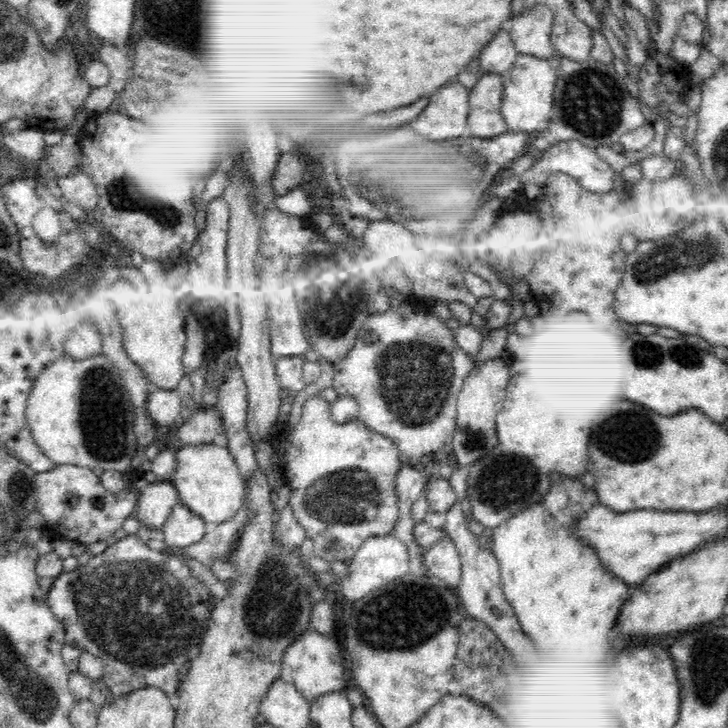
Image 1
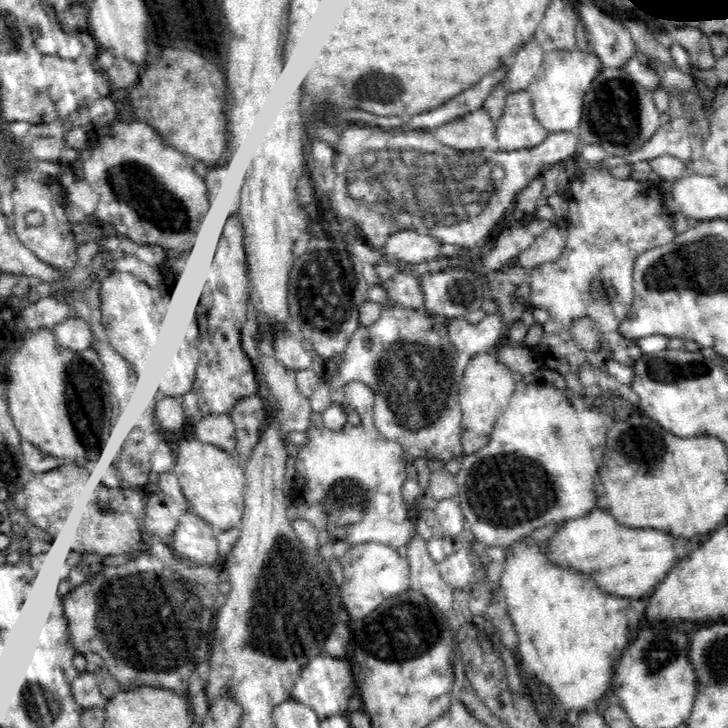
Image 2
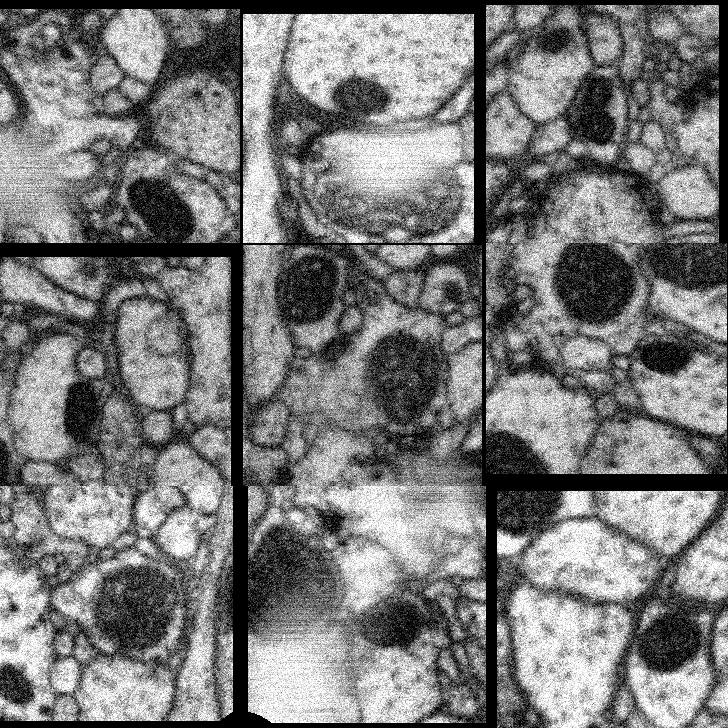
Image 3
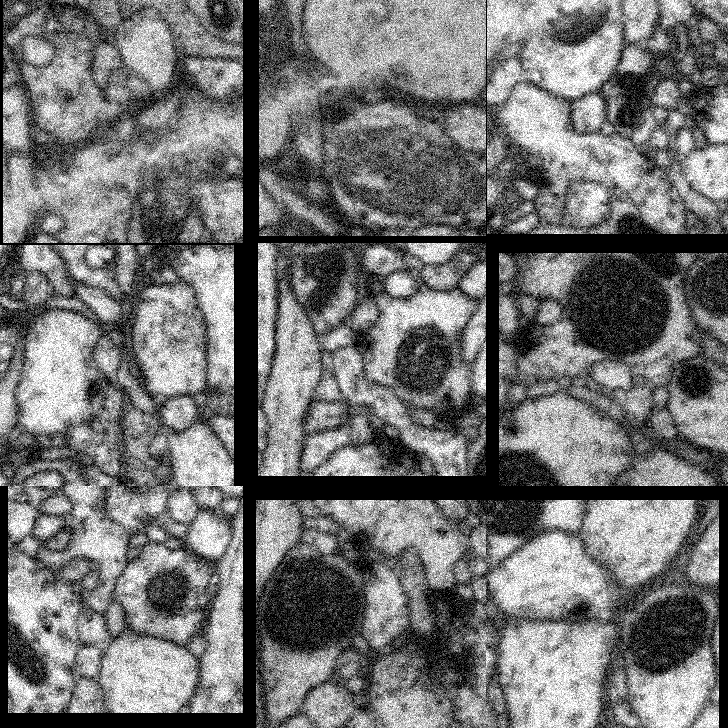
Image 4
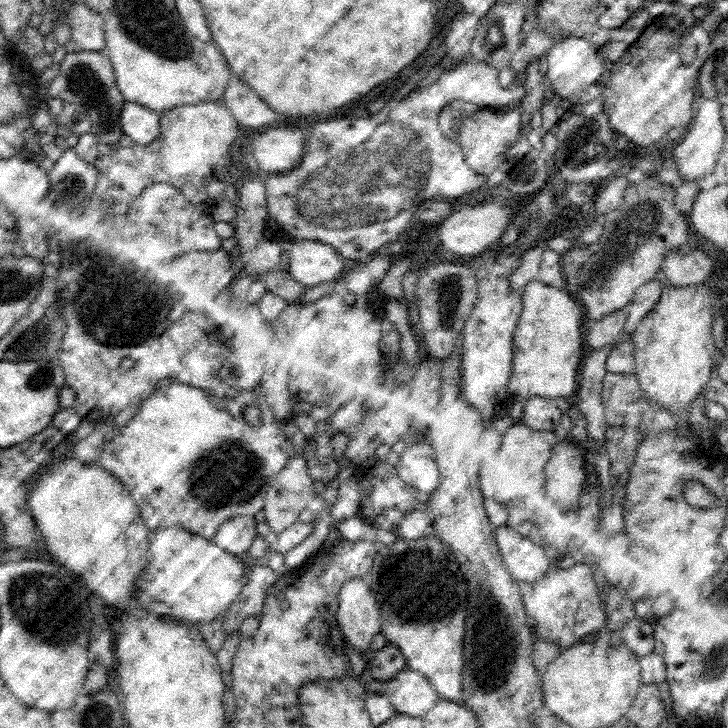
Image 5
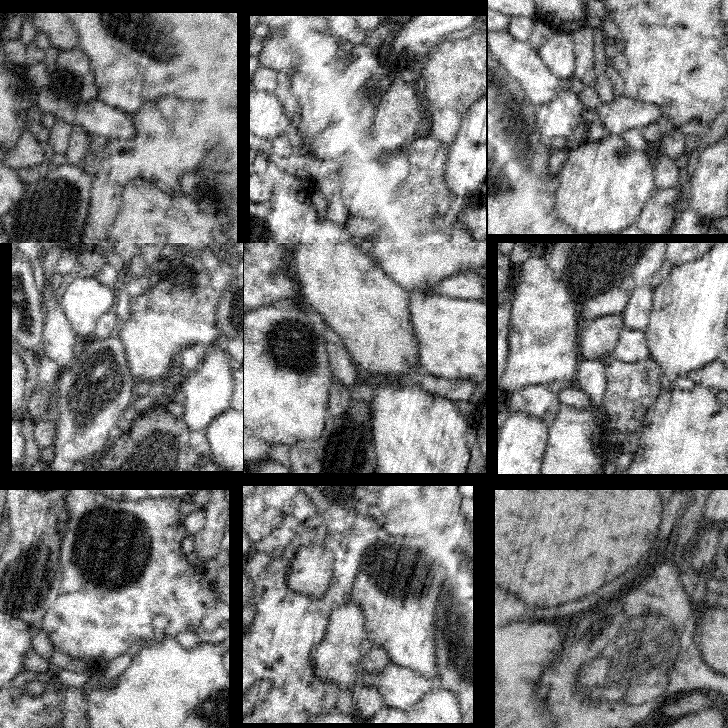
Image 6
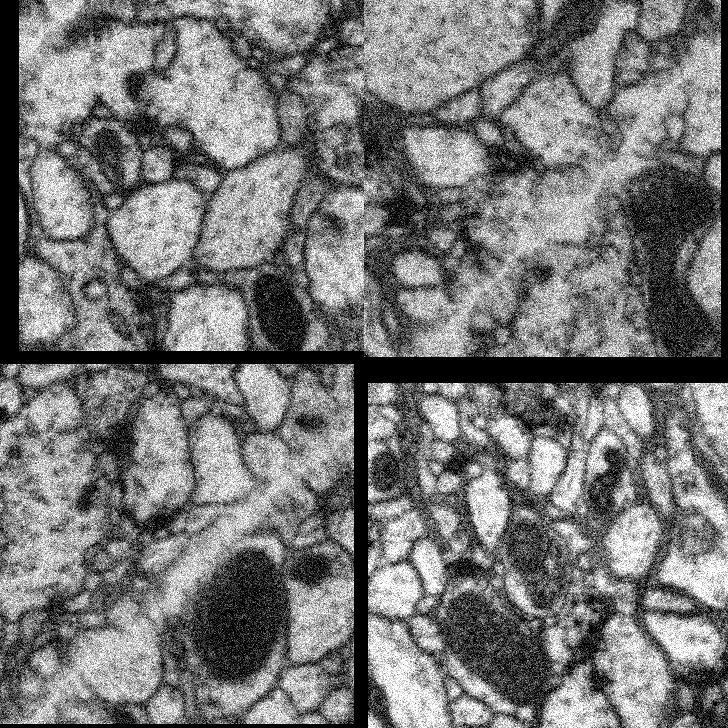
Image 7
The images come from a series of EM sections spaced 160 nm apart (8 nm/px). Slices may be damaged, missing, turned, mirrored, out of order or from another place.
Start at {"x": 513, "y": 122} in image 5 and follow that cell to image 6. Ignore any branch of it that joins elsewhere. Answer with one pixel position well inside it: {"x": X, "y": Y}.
{"x": 725, "y": 635}

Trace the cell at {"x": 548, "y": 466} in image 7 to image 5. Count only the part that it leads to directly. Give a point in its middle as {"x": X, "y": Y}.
{"x": 572, "y": 63}

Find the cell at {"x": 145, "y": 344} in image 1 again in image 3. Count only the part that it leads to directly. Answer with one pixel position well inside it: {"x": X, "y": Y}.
{"x": 151, "y": 343}

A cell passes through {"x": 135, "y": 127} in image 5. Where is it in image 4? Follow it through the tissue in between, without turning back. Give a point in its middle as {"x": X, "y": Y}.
{"x": 588, "y": 114}

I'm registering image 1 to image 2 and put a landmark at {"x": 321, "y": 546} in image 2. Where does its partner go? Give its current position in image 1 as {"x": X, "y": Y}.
{"x": 316, "y": 539}

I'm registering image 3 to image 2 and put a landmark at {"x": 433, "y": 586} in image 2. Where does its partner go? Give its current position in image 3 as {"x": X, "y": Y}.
{"x": 429, "y": 575}

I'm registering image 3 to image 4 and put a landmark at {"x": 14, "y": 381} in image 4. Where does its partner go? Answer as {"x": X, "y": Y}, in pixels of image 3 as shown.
{"x": 4, "y": 395}

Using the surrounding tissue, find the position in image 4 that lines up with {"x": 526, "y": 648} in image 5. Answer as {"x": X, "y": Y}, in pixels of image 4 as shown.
{"x": 211, "y": 633}

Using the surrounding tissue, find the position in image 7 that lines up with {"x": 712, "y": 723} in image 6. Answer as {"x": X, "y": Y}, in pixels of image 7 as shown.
{"x": 632, "y": 615}

